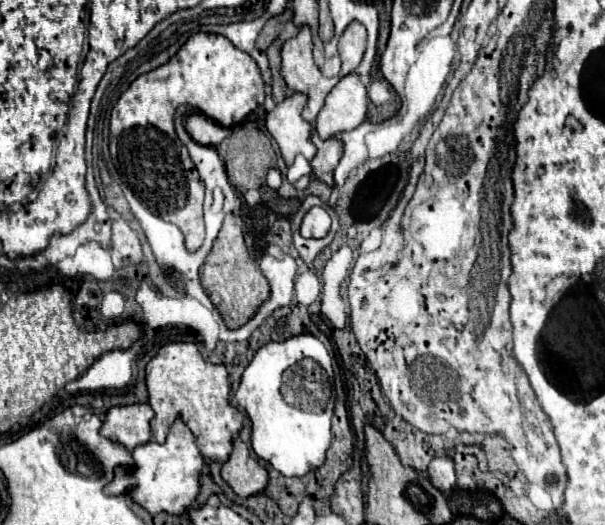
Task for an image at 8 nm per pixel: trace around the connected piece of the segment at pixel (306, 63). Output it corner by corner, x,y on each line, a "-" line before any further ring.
302,26
300,32
282,46
282,76
288,88
308,96
308,102
302,110
302,118
308,122
316,120
324,106
324,98
340,80
340,76
324,78
324,74
314,64
310,28
306,26

